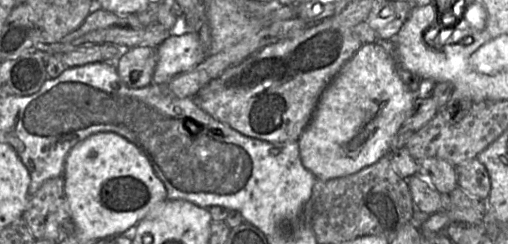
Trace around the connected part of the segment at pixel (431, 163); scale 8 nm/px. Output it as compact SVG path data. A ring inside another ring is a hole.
M428 157L418 161L418 175L428 180L440 193L450 194L457 185L456 166L436 157Z

